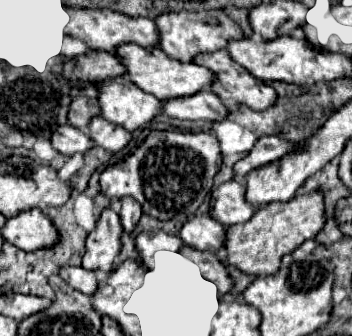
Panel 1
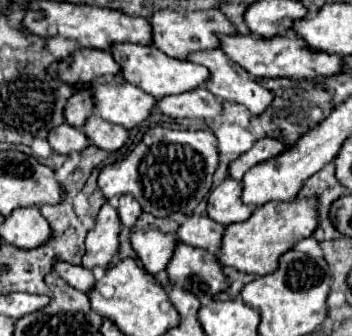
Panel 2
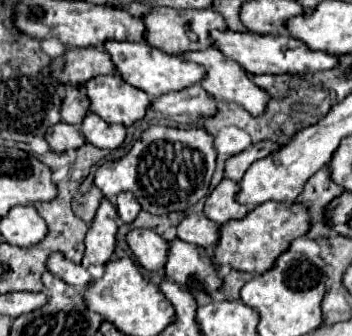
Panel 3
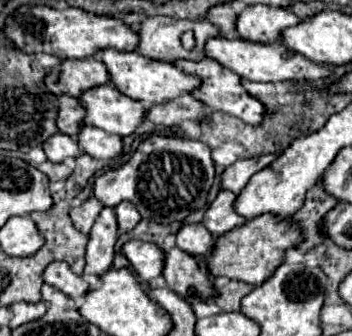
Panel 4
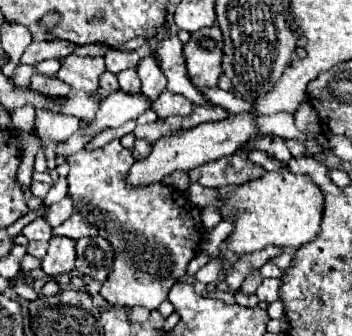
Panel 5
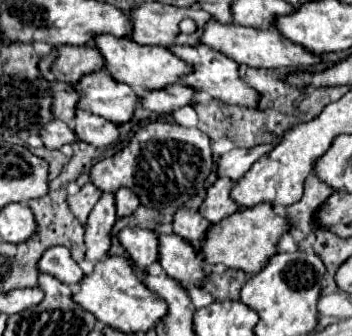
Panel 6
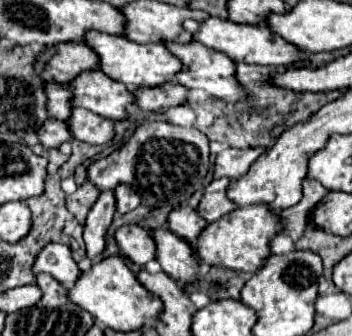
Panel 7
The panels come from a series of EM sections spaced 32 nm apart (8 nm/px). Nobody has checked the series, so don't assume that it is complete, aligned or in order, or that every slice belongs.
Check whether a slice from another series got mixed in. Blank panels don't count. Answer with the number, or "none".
5

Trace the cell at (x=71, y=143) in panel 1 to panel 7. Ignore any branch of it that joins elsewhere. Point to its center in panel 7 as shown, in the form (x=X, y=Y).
(x=53, y=133)

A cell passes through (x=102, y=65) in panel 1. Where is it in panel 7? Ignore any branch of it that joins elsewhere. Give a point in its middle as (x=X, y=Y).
(x=59, y=63)

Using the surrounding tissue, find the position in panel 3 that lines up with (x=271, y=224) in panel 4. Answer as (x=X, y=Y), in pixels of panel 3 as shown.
(x=270, y=213)

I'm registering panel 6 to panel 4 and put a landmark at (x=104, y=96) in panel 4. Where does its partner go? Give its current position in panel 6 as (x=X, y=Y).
(x=104, y=84)

